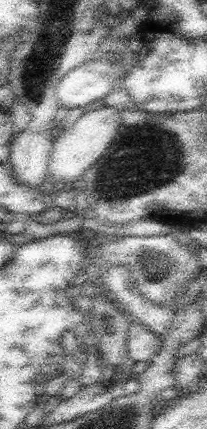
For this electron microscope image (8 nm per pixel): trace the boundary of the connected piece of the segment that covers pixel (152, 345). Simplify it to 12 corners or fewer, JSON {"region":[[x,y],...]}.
{"region":[[130,323],[128,356],[150,363],[164,342],[147,325]]}

